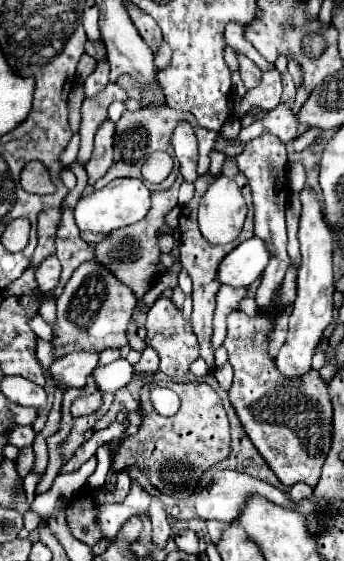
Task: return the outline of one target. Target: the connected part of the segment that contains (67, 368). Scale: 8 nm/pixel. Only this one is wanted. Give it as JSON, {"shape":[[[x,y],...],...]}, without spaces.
{"shape":[[[72,352],[60,360],[56,360],[50,370],[48,378],[54,386],[60,386],[62,390],[68,388],[84,388],[88,376],[98,366],[98,354],[96,352]]]}

